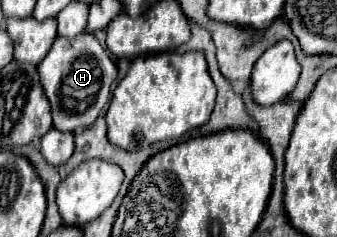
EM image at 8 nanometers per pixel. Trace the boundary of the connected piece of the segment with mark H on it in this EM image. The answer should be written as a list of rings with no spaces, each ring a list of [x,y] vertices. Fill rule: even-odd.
[[[82,32],[76,38],[56,38],[46,58],[38,64],[38,74],[44,94],[52,106],[54,128],[74,132],[78,128],[92,126],[104,104],[110,100],[110,88],[116,80],[116,64],[94,34]]]

